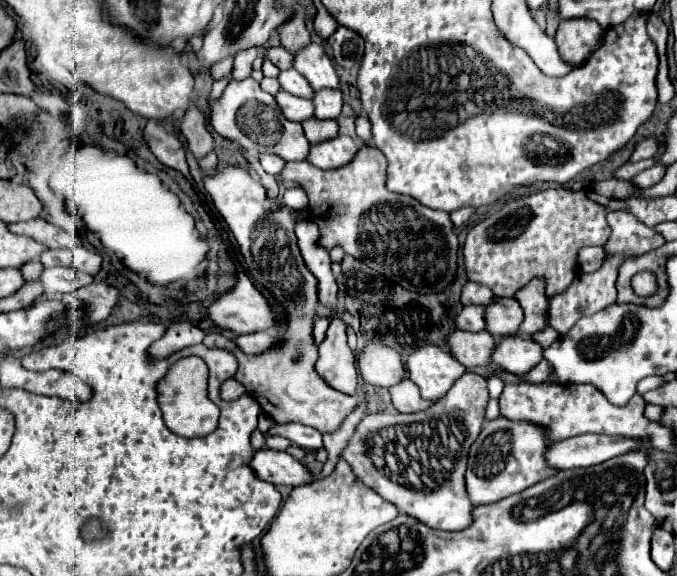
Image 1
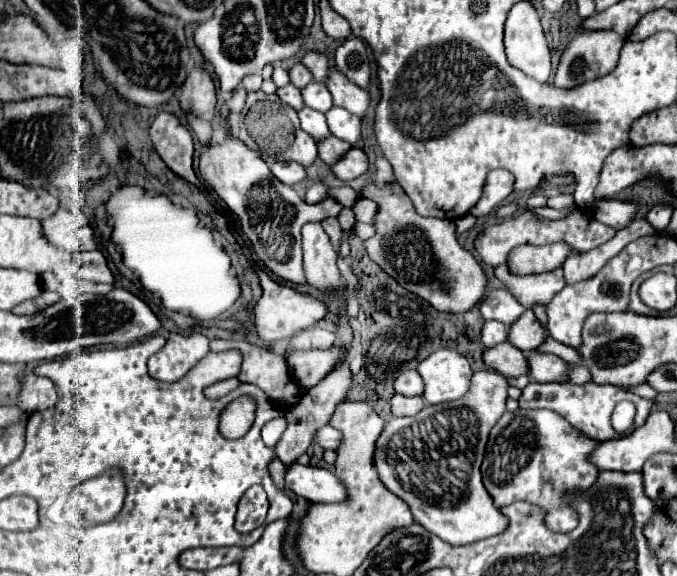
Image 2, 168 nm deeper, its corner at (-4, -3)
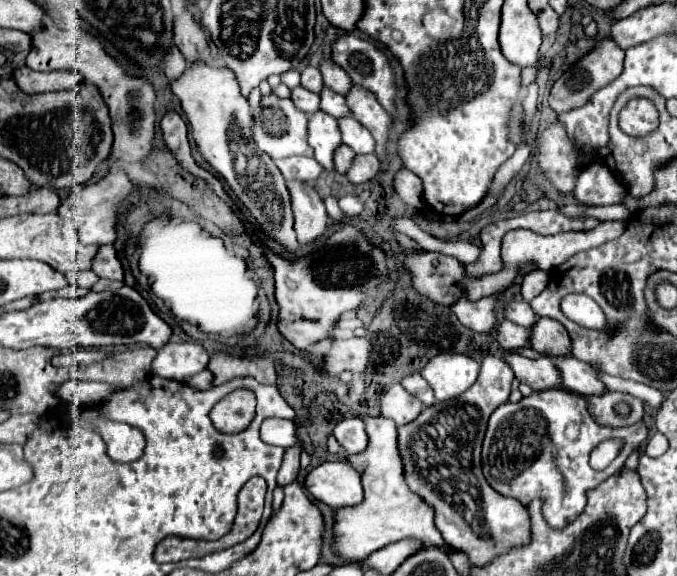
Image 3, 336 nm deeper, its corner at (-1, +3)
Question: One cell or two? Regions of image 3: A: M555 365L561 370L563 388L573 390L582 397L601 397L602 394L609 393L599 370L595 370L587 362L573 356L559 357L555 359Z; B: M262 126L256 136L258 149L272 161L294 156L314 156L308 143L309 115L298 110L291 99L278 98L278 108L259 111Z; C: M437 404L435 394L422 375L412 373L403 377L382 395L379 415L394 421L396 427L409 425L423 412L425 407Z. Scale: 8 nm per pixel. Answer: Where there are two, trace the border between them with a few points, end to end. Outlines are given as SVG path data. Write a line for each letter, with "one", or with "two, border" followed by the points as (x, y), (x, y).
A: one
B: one
C: two, border (401, 383), (413, 395), (425, 406)

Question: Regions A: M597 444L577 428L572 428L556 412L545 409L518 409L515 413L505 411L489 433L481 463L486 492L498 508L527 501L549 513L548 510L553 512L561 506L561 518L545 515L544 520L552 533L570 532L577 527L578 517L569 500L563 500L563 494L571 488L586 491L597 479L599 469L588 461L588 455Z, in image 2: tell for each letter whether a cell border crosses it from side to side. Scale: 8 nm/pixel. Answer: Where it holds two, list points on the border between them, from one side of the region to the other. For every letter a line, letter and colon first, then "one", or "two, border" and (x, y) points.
A: one

